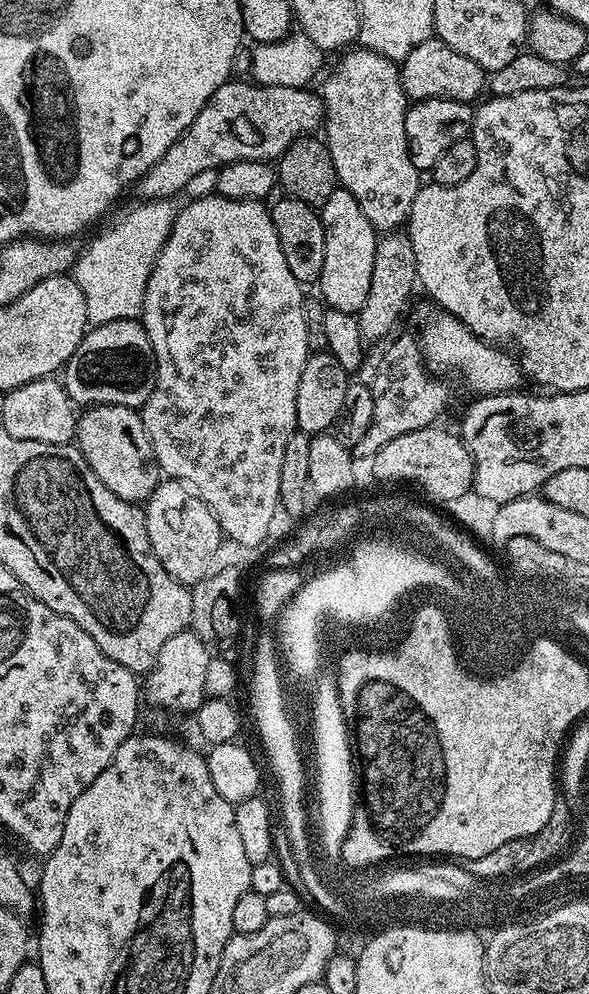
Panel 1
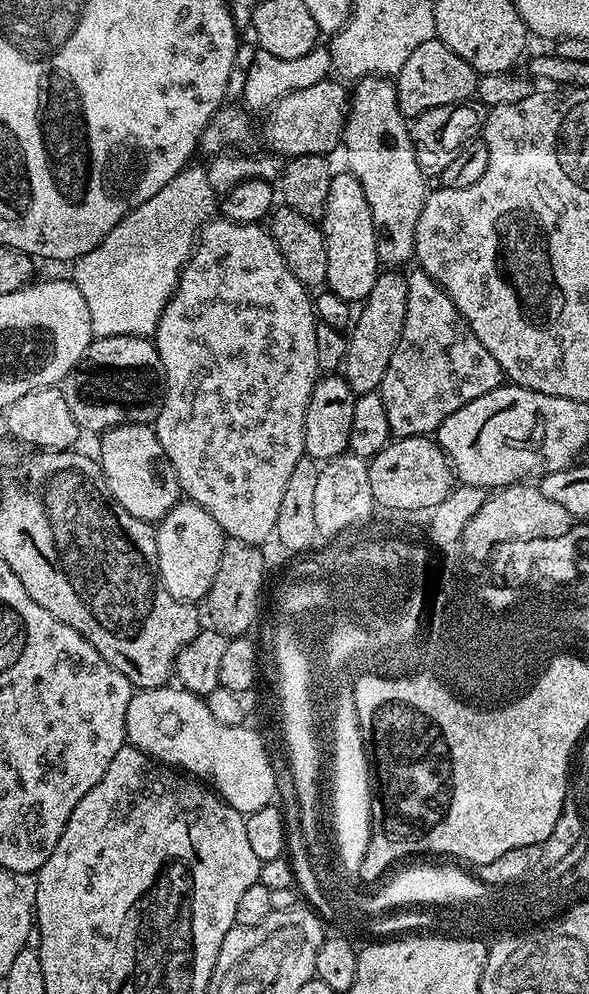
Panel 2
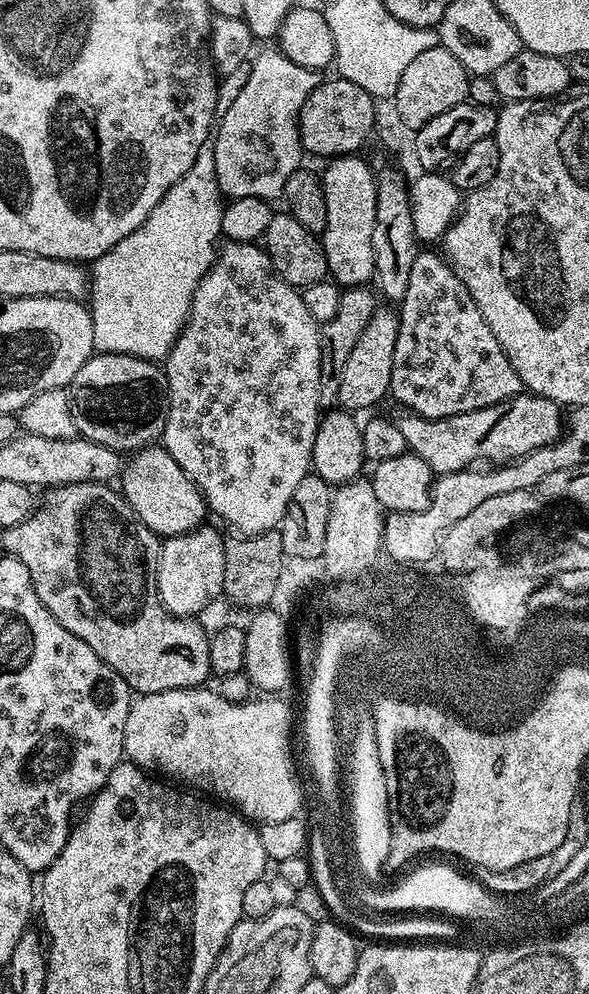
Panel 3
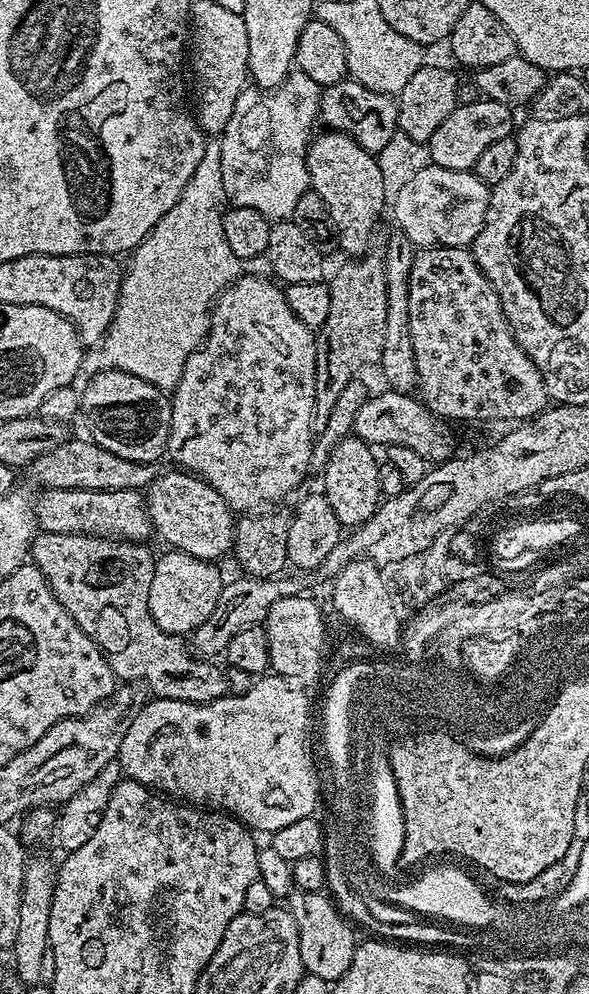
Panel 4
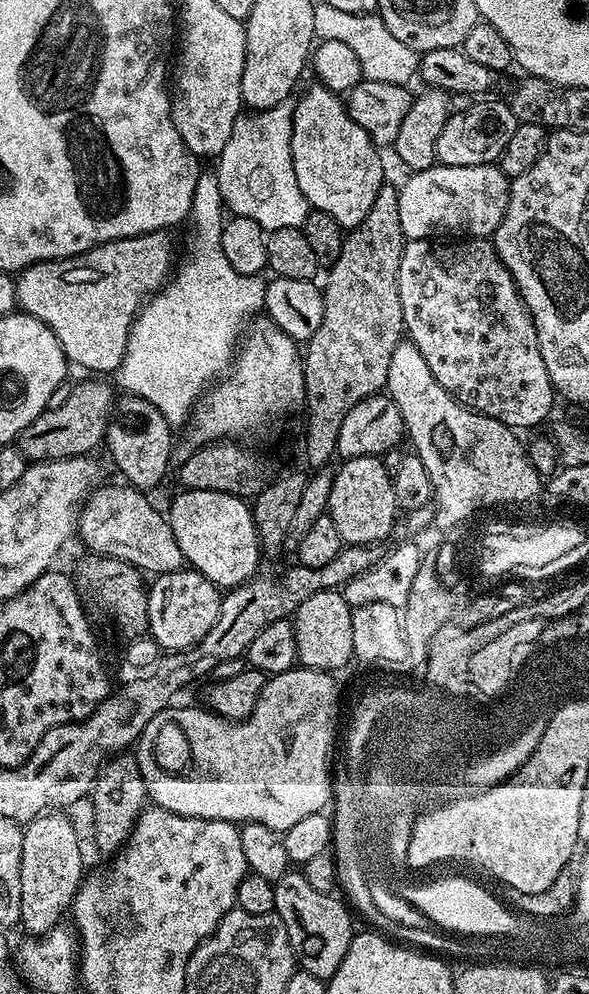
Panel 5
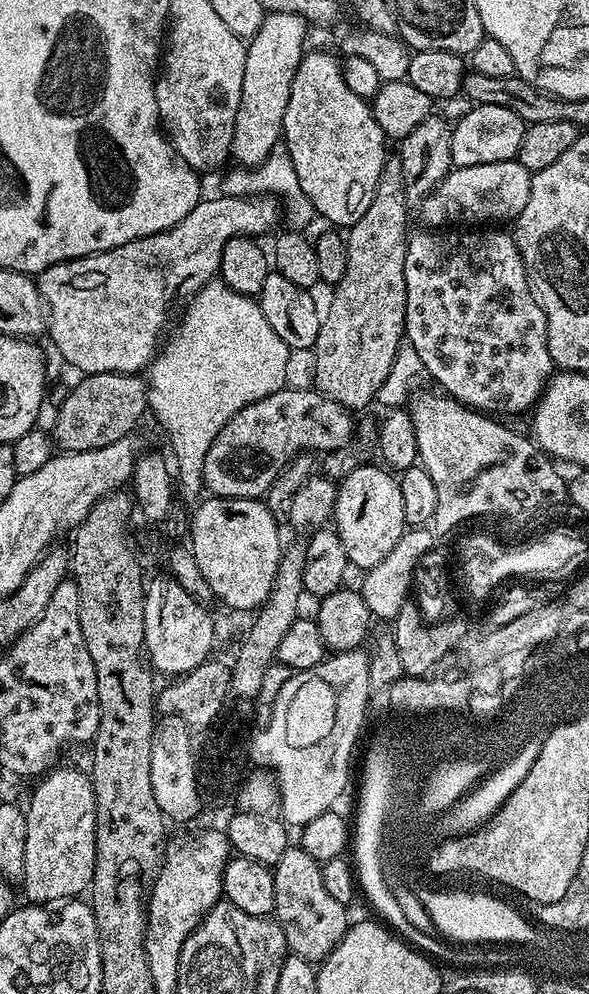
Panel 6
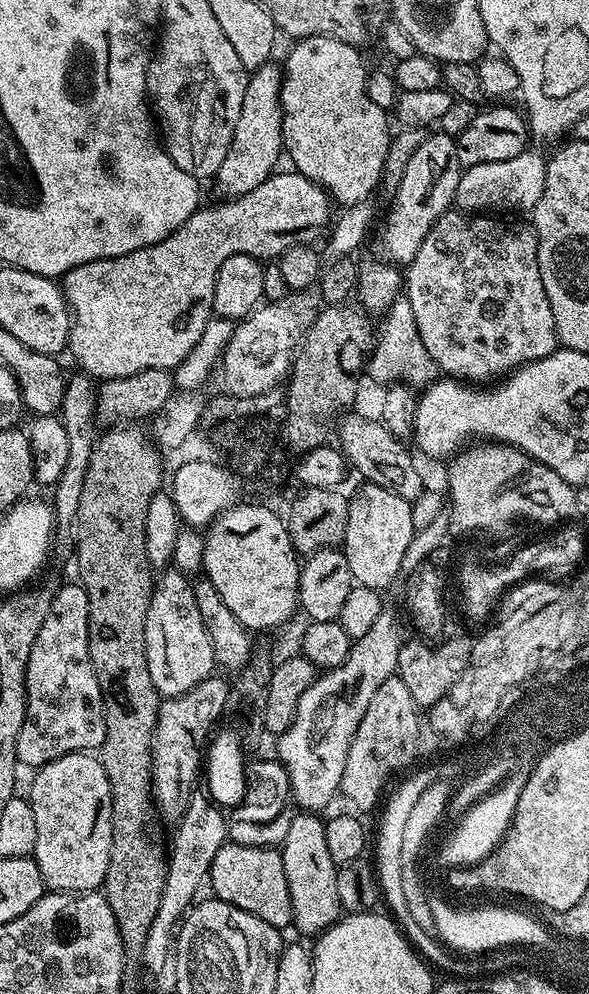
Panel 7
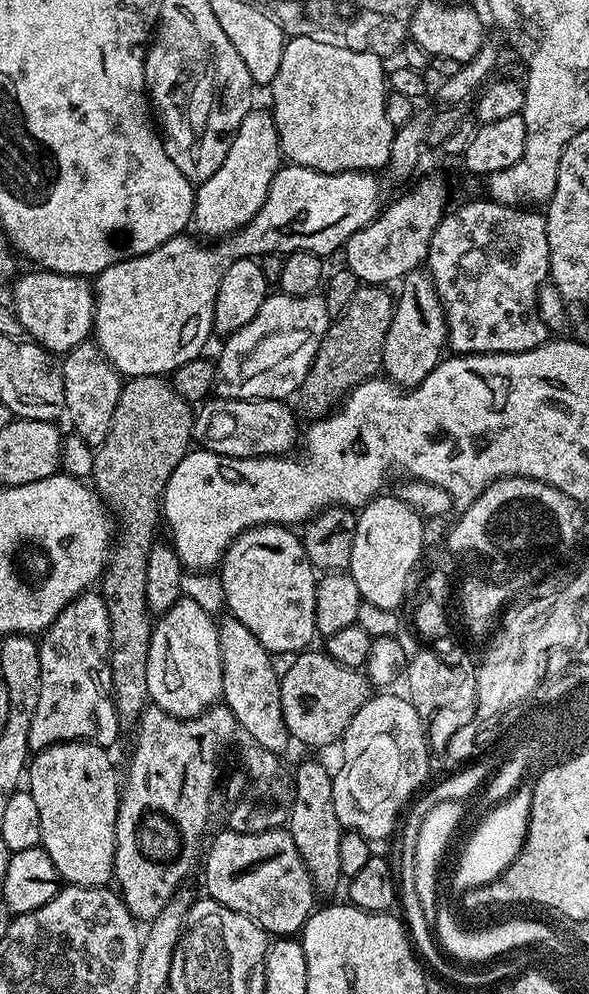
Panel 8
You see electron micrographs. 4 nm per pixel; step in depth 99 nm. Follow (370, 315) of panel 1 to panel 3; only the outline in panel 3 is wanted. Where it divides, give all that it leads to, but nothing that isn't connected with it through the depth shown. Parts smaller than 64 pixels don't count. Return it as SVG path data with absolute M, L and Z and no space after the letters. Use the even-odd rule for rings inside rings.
M388 306L377 307L376 312L366 322L366 330L354 342L354 350L350 350L350 358L346 358L346 366L342 366L342 378L338 390L334 393L339 407L360 414L363 408L372 408L383 396L389 395L390 374L394 370L394 342L398 342L399 315Z

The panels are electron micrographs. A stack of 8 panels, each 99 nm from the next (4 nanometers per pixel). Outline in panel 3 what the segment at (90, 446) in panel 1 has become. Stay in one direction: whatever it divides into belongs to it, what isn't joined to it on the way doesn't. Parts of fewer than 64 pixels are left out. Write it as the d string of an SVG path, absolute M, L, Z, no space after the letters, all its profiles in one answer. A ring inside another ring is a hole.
M149 446L131 453L130 459L123 465L122 495L134 510L134 514L151 532L161 538L181 536L201 527L205 523L204 516L209 515L208 504L198 486L170 458L163 446Z

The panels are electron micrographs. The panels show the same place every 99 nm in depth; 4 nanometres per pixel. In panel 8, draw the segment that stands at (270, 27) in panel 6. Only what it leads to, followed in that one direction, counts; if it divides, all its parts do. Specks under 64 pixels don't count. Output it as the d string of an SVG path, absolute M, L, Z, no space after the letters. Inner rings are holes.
M249 110L246 118L242 118L242 126L238 126L220 169L210 174L210 178L199 181L195 189L196 205L192 215L194 228L201 232L201 237L227 238L251 222L258 210L262 210L270 182L274 182L274 174L282 167L280 139L272 113L256 111Z

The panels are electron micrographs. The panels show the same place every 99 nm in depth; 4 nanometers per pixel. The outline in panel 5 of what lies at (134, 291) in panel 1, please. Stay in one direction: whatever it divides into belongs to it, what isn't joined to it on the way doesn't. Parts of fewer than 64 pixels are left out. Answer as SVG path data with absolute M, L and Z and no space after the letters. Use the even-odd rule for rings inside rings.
M201 171L186 221L188 257L137 313L126 342L126 354L114 373L115 383L120 383L125 393L158 406L166 422L173 426L187 424L205 388L229 371L246 325L264 306L265 277L238 274L226 254L222 254L225 219L215 171Z

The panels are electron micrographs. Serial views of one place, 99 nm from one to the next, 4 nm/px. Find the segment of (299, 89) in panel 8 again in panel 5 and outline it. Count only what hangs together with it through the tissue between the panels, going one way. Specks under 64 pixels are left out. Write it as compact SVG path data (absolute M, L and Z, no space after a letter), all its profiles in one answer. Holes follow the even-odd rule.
M312 82L312 85L299 93L300 101L295 101L292 110L293 134L290 138L290 154L293 155L294 173L298 180L298 187L302 190L309 205L315 211L330 214L334 222L338 222L345 230L357 228L370 214L370 206L374 206L374 198L378 198L378 190L386 183L384 176L384 164L380 161L378 146L350 118L345 101L337 93L331 92L319 82Z

